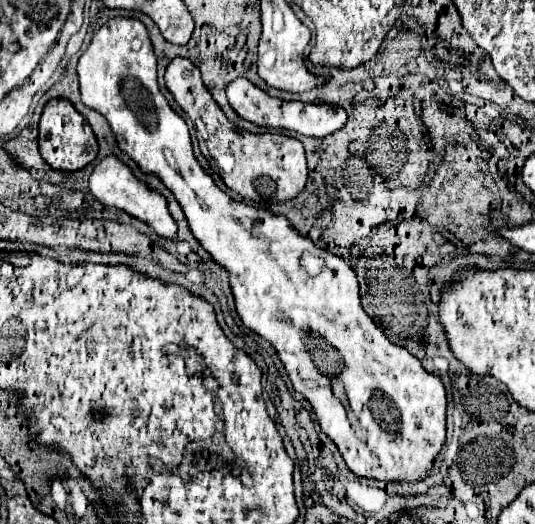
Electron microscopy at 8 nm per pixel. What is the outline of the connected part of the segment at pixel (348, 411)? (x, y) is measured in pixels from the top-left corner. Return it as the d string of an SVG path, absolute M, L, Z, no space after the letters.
M112 18L110 22L106 22L92 38L90 46L86 48L86 52L80 56L78 60L78 78L80 78L80 94L82 94L82 102L90 108L94 108L96 112L100 112L114 136L116 136L116 142L120 146L120 150L124 154L128 154L144 174L154 174L158 176L164 186L174 194L174 198L178 200L178 204L182 206L184 210L184 216L188 220L188 226L190 226L190 232L194 234L194 238L202 244L202 248L212 256L212 260L216 264L220 264L228 276L230 276L230 288L232 288L232 296L234 296L234 302L236 302L236 312L240 316L240 320L244 322L246 328L250 328L252 332L260 334L264 340L268 340L280 360L284 362L286 366L286 372L290 374L290 380L294 384L294 390L298 394L302 394L314 408L316 416L318 416L318 422L320 422L320 428L322 432L338 446L346 466L360 478L372 478L372 480L384 480L384 482L420 482L424 478L428 478L430 470L432 470L432 464L436 460L436 456L440 454L444 442L446 442L446 406L448 406L448 396L446 396L446 388L440 380L440 376L432 374L432 372L426 372L422 362L412 356L406 348L400 348L396 344L392 344L384 332L372 322L372 318L364 312L362 304L360 304L360 294L358 294L358 280L356 280L356 274L354 270L348 266L346 260L318 248L308 236L302 236L300 232L294 230L294 226L290 226L290 222L282 216L282 214L272 214L264 208L256 208L256 206L248 206L244 202L236 202L232 200L224 190L220 190L216 186L216 182L212 180L212 176L200 166L200 162L194 158L194 152L192 152L192 140L190 140L190 132L188 132L188 126L186 122L170 108L170 104L166 102L166 98L162 96L160 88L158 88L158 82L156 82L156 56L154 56L154 50L152 50L152 42L148 38L148 30L146 26L136 20L136 18Z

